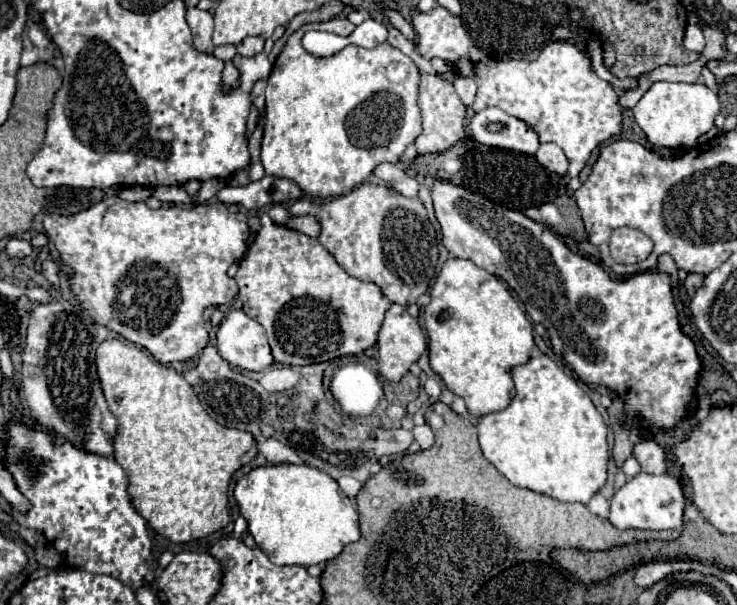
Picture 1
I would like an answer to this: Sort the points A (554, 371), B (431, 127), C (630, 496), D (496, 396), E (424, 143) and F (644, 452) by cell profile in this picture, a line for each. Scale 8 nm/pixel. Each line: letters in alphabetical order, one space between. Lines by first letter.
A
B E
C
D
F

